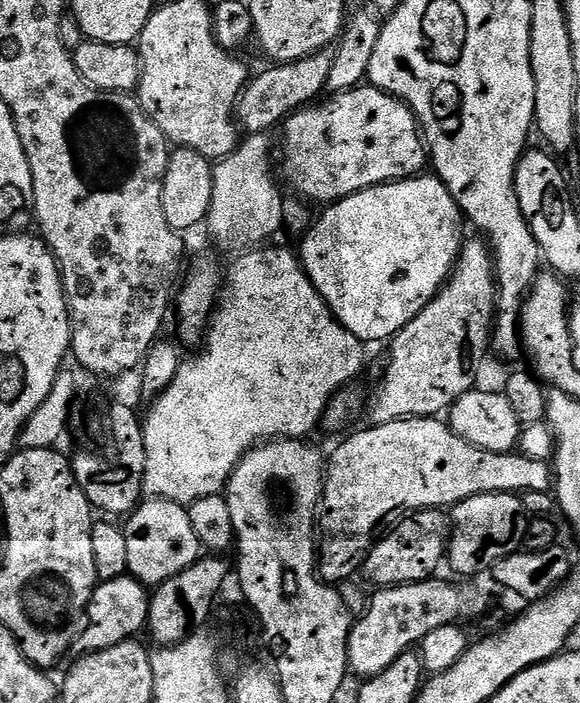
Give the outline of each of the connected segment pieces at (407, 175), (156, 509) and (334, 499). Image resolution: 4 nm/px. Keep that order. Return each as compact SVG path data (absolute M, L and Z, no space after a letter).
M357 86L328 99L293 112L282 125L284 165L281 168L279 165L278 172L284 175L285 182L296 191L293 193L297 197L313 205L327 206L364 188L411 180L425 171L429 159L416 115L398 97L371 86Z
M148 498L123 521L126 538L127 575L145 586L155 586L182 574L201 559L202 549L194 526L190 526L187 507L178 502Z
M412 416L408 420L367 427L354 433L345 444L337 446L336 453L327 461L324 473L323 512L318 520L318 575L333 586L339 585L339 580L348 580L355 572L357 575L361 571L364 557L372 547L374 537L381 531L380 523L390 519L395 512L448 510L466 498L491 492L548 492L553 483L547 463L534 462L515 451L487 452L475 448L455 436L440 418Z

